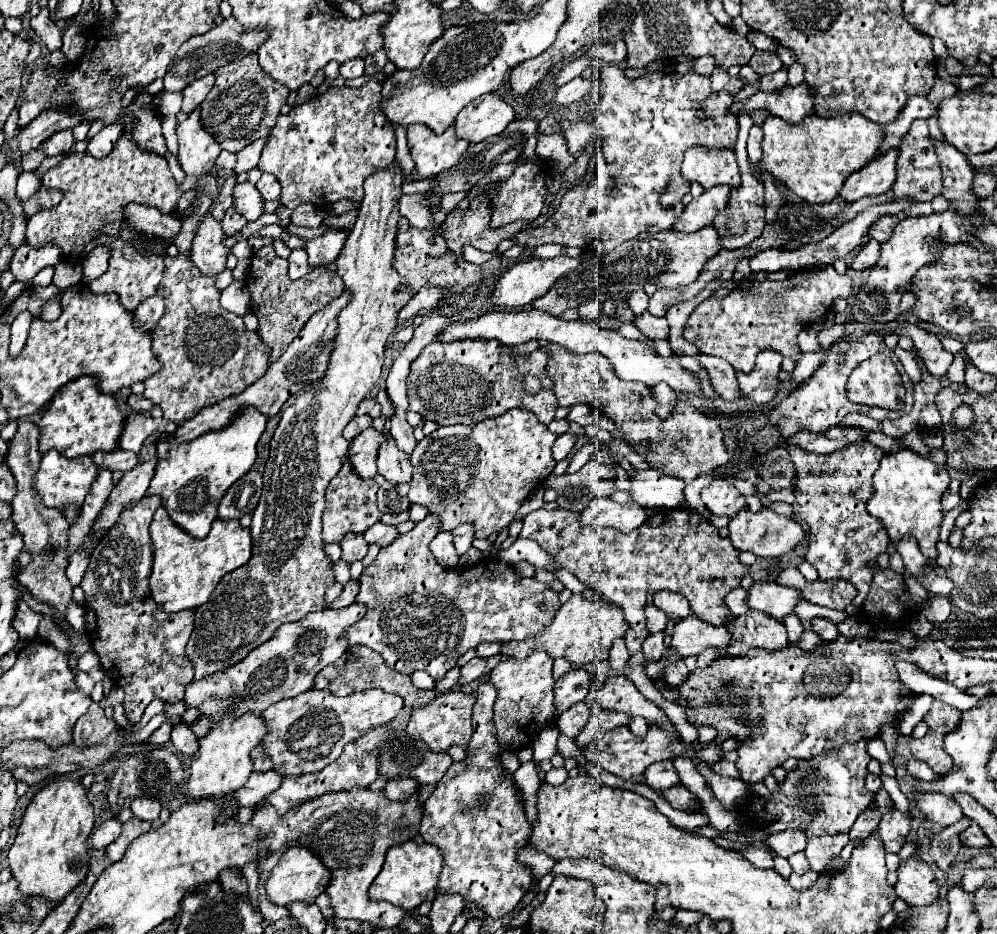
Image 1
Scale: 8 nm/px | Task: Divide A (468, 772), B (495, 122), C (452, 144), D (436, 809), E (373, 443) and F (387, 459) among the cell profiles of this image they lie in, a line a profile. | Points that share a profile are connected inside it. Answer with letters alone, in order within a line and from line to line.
A D
B
C
E
F

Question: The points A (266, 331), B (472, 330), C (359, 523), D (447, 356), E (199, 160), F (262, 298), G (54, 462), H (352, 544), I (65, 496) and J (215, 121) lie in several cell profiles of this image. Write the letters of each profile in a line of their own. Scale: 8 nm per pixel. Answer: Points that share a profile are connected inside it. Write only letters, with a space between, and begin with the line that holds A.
A F
B
C
D
E
G I
H
J

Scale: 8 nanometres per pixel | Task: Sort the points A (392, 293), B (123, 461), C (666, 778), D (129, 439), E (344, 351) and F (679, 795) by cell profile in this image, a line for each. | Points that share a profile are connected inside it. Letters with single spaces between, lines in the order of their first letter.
A E
B
C
D
F

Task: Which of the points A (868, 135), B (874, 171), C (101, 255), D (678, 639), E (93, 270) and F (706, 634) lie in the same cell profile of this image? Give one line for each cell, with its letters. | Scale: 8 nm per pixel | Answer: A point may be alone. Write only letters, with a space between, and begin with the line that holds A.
A
B
C E
D F

